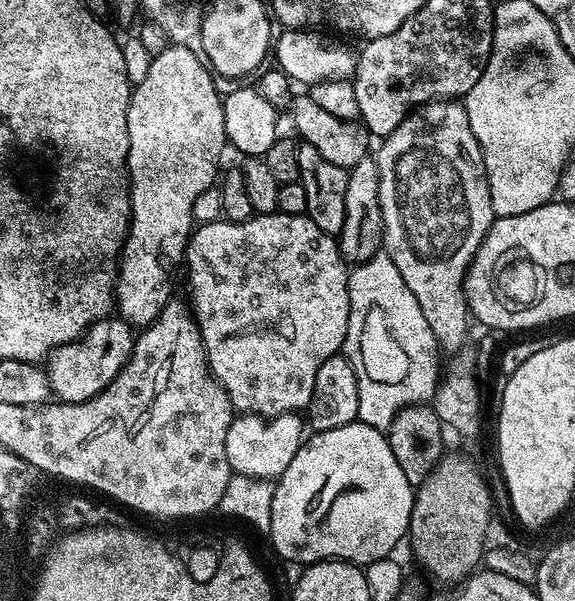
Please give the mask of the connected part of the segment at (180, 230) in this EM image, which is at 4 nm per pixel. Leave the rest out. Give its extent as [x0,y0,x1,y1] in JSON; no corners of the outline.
[114,44,227,327]

